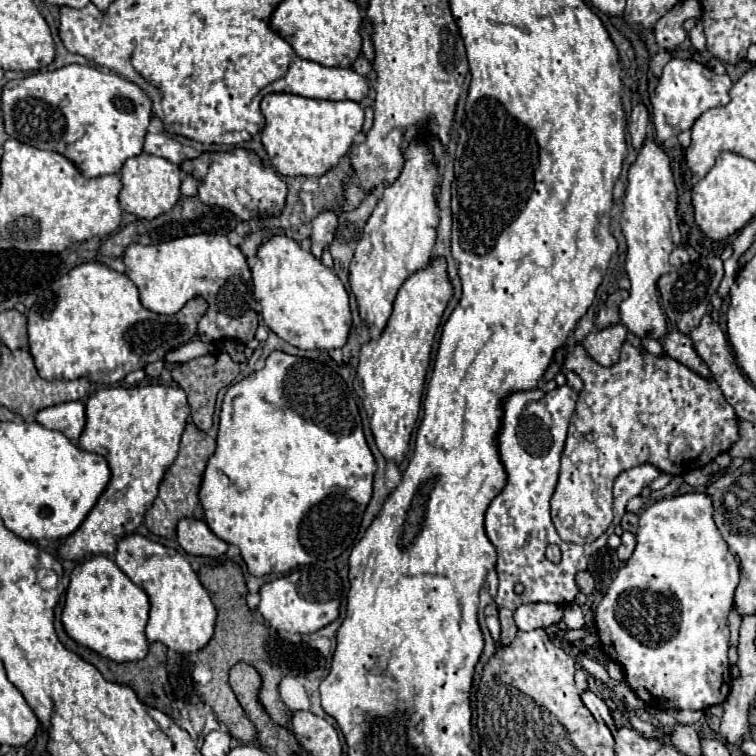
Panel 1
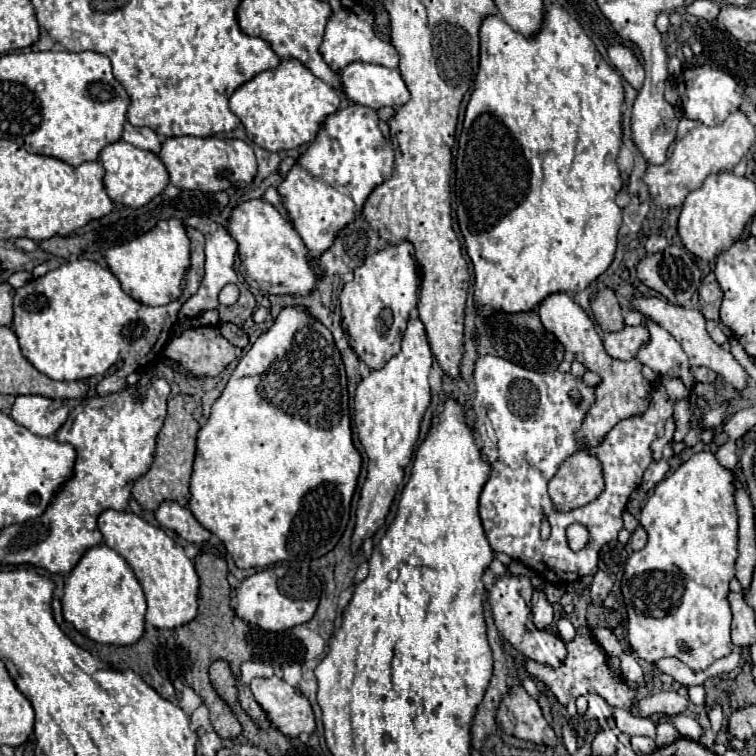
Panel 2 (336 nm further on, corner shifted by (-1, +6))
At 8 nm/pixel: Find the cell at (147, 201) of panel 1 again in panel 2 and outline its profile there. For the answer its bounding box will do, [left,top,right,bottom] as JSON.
[98,139,168,207]

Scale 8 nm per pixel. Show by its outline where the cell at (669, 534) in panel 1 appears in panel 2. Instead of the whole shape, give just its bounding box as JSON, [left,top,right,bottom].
[622,451,738,671]

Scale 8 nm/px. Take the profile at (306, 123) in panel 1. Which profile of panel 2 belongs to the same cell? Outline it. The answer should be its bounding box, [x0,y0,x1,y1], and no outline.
[230,59,340,153]

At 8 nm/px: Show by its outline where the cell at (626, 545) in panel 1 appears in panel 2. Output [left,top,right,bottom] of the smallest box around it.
[630,527,648,551]

